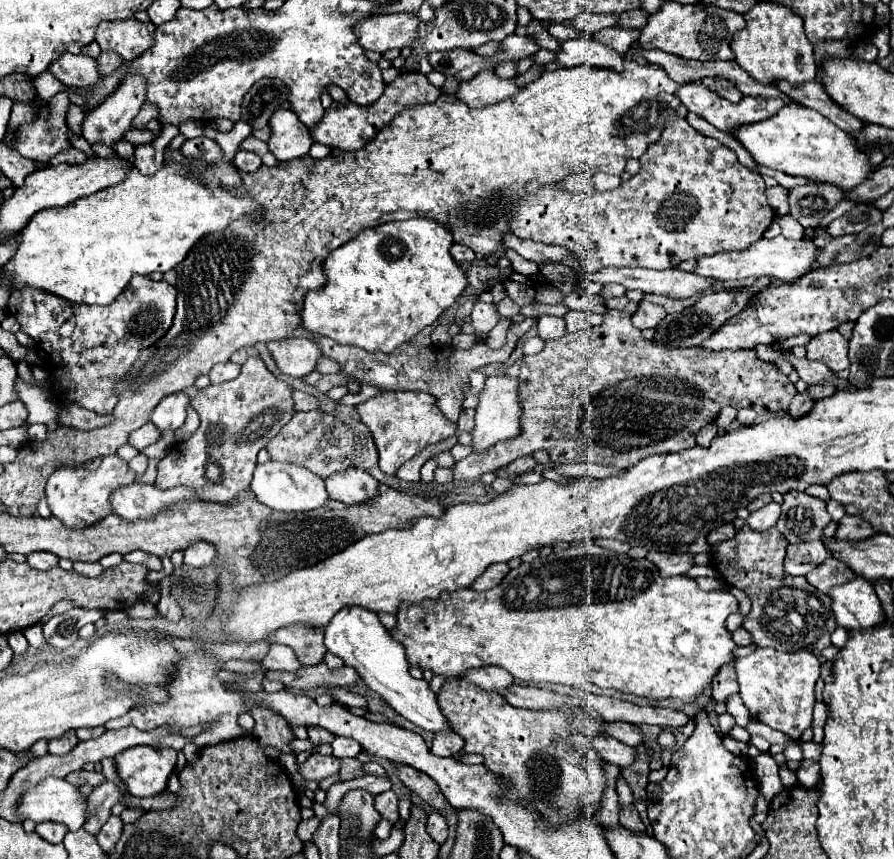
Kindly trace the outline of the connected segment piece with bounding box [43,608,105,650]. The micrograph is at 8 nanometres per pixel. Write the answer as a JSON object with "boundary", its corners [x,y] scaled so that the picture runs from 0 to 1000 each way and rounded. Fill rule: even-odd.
{"boundary":[[[86,708],[86,712],[82,710],[79,715],[64,715],[48,726],[48,740],[59,754],[75,757],[88,743],[86,736],[91,729],[109,724],[115,717],[117,712],[113,710],[93,710],[93,708]]]}

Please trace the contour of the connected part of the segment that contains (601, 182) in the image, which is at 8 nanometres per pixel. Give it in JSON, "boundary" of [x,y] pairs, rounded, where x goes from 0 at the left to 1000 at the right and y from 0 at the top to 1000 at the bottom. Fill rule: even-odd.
{"boundary":[[[666,203],[666,205],[661,207],[661,212],[663,212],[663,219],[666,219],[668,224],[686,221],[686,219],[690,219],[690,217],[695,214],[692,205],[683,205],[683,203]]]}

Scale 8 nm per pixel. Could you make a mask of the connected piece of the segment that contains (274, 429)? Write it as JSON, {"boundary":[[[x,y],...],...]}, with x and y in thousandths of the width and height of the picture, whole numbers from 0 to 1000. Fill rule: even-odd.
{"boundary":[[[290,414],[279,417],[263,442],[225,454],[214,466],[214,473],[225,484],[225,496],[211,512],[196,517],[178,538],[173,563],[178,568],[211,566],[225,582],[245,587],[261,582],[267,573],[279,568],[287,526],[296,522],[330,482],[326,454],[323,447],[310,442],[296,428]]]}

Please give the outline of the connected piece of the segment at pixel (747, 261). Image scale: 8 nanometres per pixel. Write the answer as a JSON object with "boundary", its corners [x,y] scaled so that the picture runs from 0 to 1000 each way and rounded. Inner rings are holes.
{"boundary":[[[869,275],[862,279],[851,277],[849,282],[845,282],[845,286],[838,286],[836,291],[784,298],[780,303],[775,319],[800,326],[831,326],[831,324],[849,324],[849,321],[860,321],[865,326],[889,326],[900,317],[905,317],[905,312],[912,305],[912,296],[914,296],[914,286],[909,282],[900,282],[900,279],[889,282],[889,279],[880,279],[878,275]]]}

